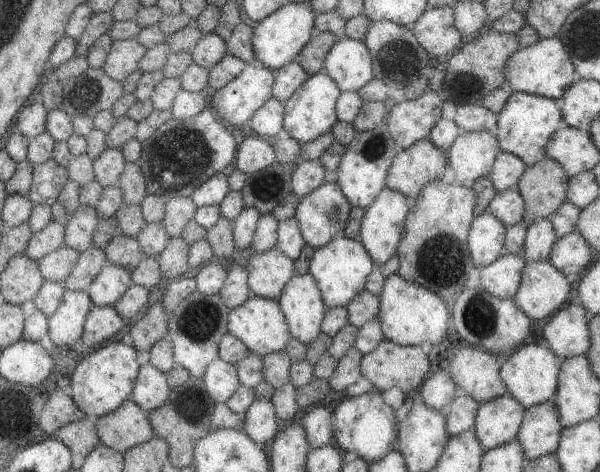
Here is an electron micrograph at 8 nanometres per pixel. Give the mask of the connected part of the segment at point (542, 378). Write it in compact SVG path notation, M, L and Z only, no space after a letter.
M526 343L509 353L508 358L500 365L498 374L500 375L500 380L506 386L506 394L527 409L529 406L552 399L557 389L559 368L560 360L551 353L548 347L543 347L536 343Z

